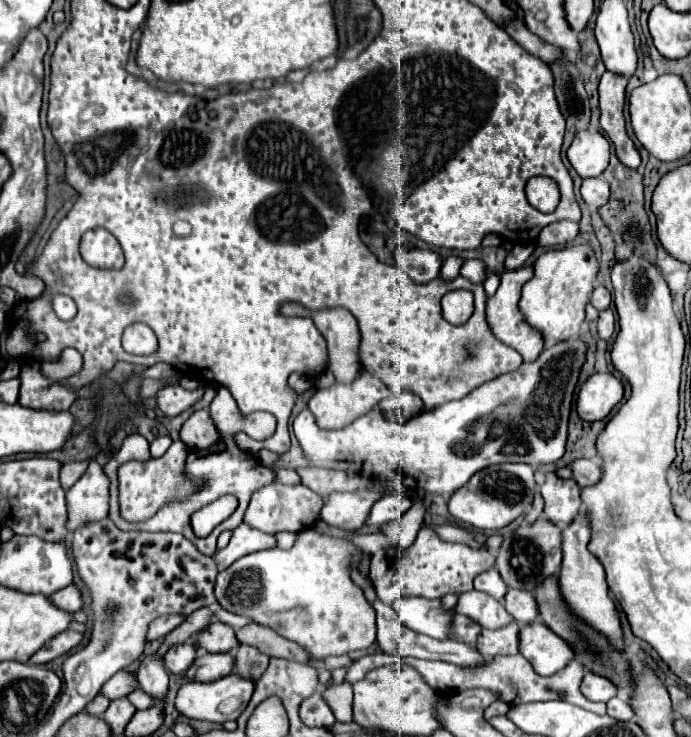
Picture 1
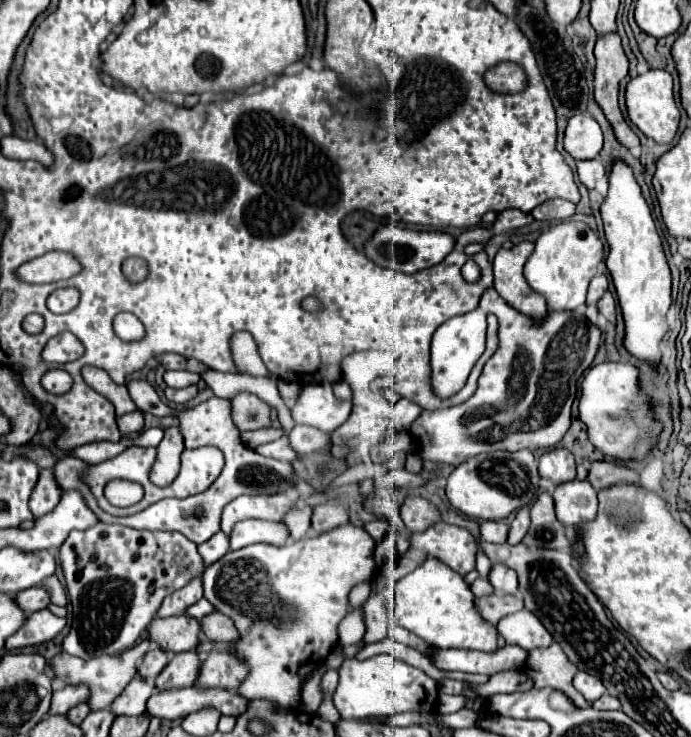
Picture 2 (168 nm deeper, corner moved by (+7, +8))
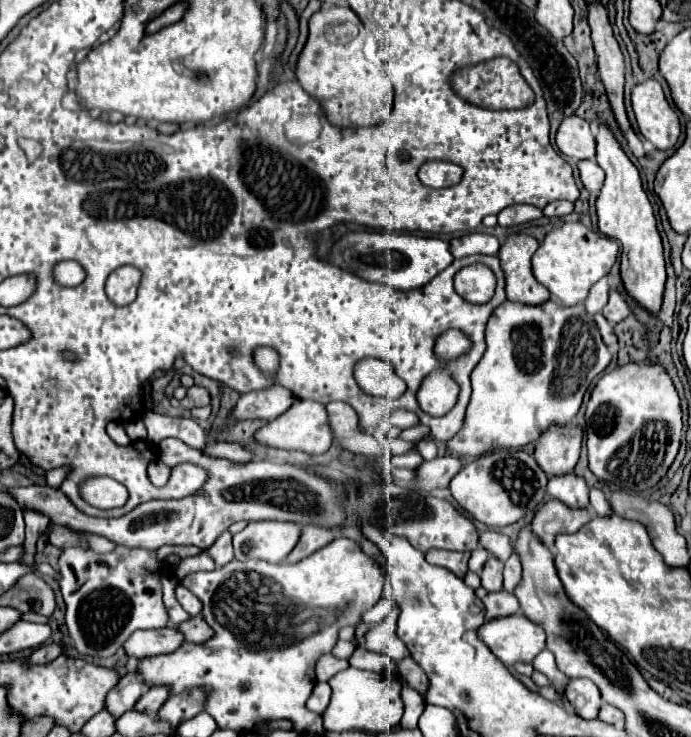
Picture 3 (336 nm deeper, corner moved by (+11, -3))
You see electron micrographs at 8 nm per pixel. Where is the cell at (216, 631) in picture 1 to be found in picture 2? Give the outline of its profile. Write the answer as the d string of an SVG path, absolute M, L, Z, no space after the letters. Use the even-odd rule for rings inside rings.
M189 615L151 621L149 625L149 637L153 637L169 653L183 653L197 649L201 641L199 635L201 623Z

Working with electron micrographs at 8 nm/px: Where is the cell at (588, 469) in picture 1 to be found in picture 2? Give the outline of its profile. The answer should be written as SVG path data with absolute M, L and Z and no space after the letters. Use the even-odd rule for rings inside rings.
M593 461L589 467L589 475L587 481L593 485L593 489L603 489L609 485L615 485L617 481L633 481L639 483L639 475L625 467L623 463L615 463L615 461Z

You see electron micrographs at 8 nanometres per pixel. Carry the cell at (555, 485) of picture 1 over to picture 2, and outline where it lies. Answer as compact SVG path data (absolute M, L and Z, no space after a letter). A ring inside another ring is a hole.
M551 449L539 459L539 475L553 485L569 483L575 479L575 459L567 449Z

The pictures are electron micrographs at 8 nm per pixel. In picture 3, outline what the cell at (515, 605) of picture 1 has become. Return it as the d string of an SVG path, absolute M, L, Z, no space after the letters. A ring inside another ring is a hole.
M489 556L481 570L481 586L487 592L497 592L503 588L503 562L497 560L495 556Z

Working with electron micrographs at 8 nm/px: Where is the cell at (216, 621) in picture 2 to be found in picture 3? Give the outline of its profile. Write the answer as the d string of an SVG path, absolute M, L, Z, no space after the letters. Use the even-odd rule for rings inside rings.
M195 616L195 618L189 618L189 620L181 622L177 626L177 630L185 636L187 642L193 642L193 644L203 644L205 640L209 640L213 636L213 630L203 620L203 616Z

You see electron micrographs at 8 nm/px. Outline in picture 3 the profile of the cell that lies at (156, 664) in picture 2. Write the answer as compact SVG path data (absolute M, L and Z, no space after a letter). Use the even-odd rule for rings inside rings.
M127 672L119 680L119 684L113 688L113 692L109 692L105 696L105 710L115 718L125 714L127 710L131 710L135 706L135 702L143 694L143 688L145 688L145 684L137 678L137 674Z

